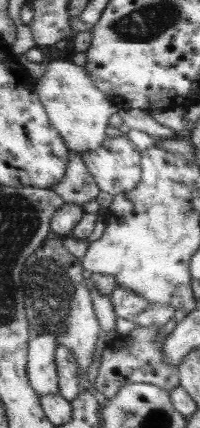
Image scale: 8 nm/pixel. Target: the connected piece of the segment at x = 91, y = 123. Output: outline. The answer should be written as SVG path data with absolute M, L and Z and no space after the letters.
M63 60L49 62L37 82L36 92L51 126L71 153L81 156L84 152L94 152L102 146L107 137L110 116L118 109L109 96L94 86L83 67Z

